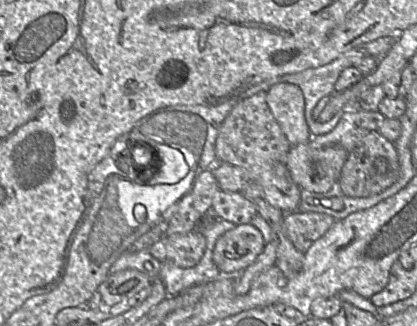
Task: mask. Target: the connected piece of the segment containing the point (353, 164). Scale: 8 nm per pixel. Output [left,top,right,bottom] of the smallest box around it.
[338,127,399,198]

